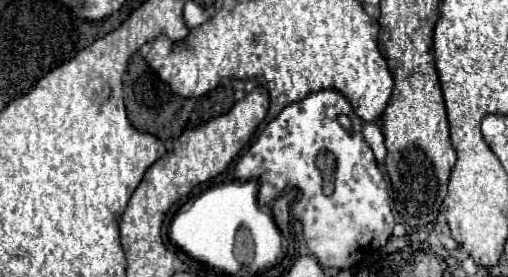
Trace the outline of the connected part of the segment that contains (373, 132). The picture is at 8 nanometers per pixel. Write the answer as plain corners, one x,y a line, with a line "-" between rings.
372,121
372,123
364,123
364,137
366,137
368,145
370,145
372,151
374,151
376,161
382,163
384,157
386,157
386,147
384,147
384,135
382,135
380,125
378,125
376,121

